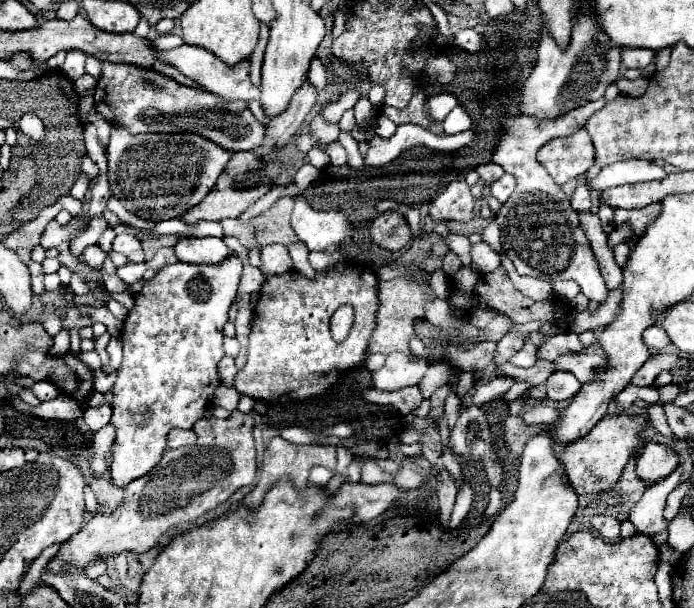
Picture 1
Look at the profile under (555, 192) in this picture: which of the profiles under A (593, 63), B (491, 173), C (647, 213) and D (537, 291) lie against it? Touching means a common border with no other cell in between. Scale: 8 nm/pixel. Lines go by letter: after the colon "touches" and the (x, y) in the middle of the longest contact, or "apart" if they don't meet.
A: touches (559, 115)
B: touches (500, 167)
C: apart
D: touches (522, 274)

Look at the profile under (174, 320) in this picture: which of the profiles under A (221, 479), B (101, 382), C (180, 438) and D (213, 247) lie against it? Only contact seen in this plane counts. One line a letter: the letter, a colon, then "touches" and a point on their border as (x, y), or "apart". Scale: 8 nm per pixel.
A: touches (149, 471)
B: touches (114, 382)
C: touches (174, 428)
D: touches (206, 264)

